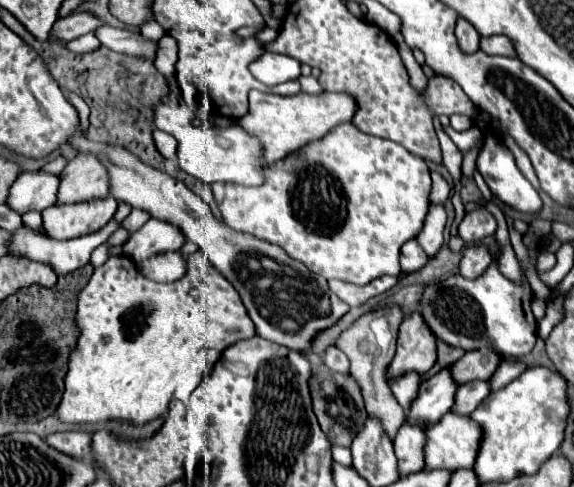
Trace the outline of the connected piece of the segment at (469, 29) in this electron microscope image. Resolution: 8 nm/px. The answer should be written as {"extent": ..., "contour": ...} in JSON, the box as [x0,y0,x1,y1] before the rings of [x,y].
{"extent":[456,19,480,53],"contour":[[[458,19],[456,23],[456,37],[458,37],[458,45],[464,53],[476,53],[478,43],[480,43],[480,35],[478,31],[466,21],[466,19]]]}

